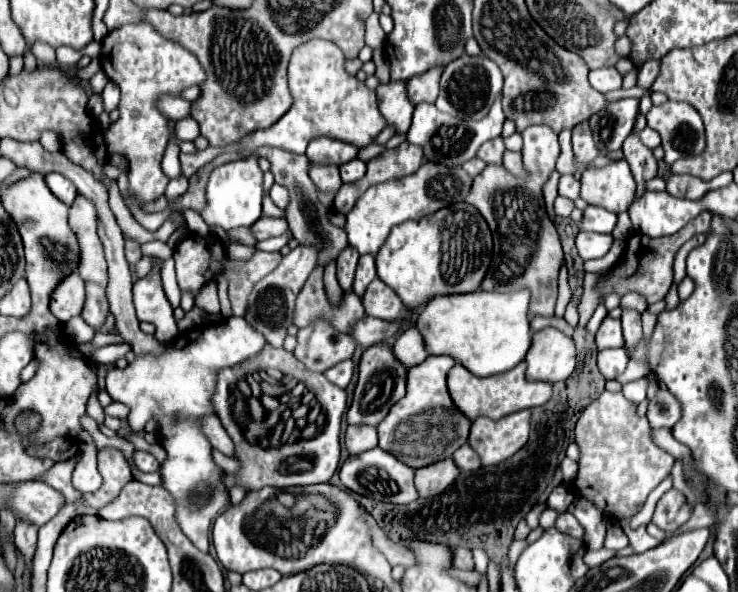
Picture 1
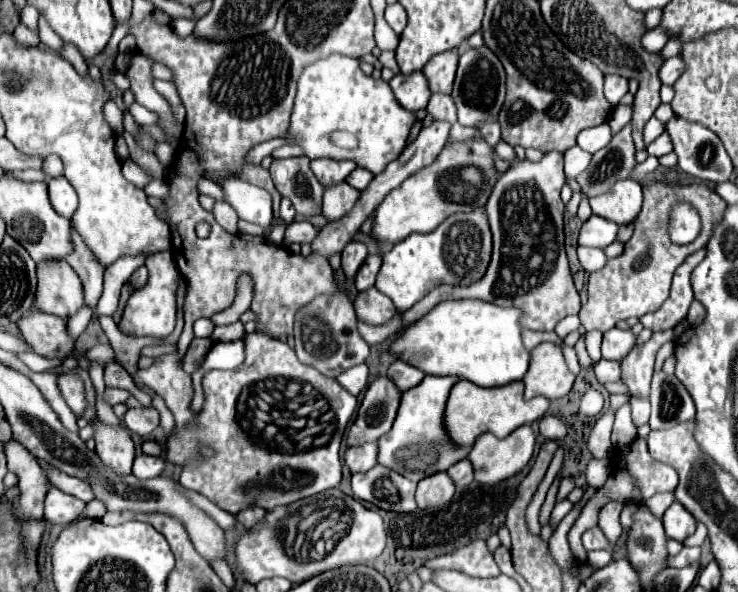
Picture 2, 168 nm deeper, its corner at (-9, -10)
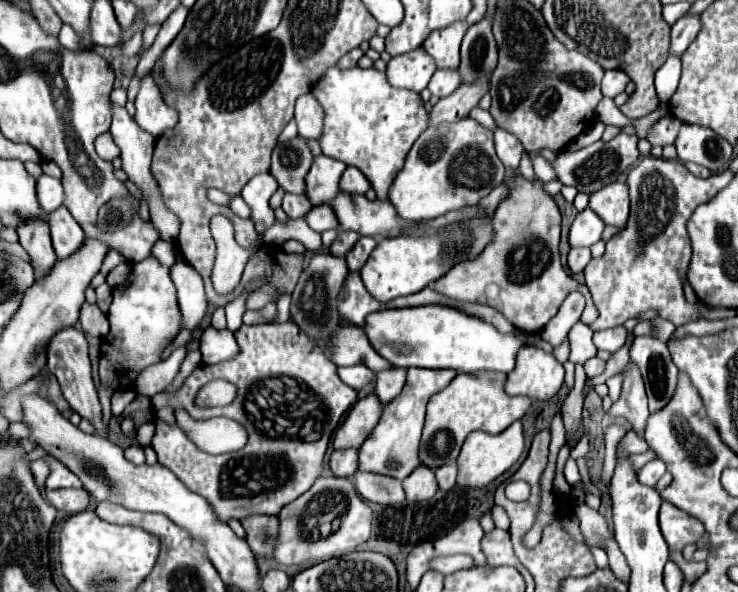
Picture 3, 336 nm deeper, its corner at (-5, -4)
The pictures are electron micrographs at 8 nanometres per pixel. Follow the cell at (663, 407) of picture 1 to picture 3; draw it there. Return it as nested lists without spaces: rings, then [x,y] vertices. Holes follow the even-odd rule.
[[[637,336],[629,350],[629,356],[641,370],[649,398],[649,410],[661,410],[671,400],[679,374],[677,366],[671,360],[667,344],[651,336]]]

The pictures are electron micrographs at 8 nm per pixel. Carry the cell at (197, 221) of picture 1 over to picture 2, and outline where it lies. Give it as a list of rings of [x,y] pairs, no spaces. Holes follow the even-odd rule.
[[[163,178],[154,179],[144,188],[144,192],[149,197],[158,197],[163,200],[170,196],[168,184]]]

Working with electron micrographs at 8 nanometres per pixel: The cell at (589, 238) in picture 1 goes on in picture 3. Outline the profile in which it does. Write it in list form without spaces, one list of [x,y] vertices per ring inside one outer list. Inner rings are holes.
[[[571,248],[571,252],[569,252],[569,270],[573,272],[573,274],[577,274],[577,272],[583,272],[583,268],[587,266],[587,262],[591,260],[591,252],[589,252],[589,248]]]

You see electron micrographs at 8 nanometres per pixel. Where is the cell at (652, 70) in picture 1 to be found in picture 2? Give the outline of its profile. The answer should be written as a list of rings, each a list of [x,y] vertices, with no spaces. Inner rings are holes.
[[[673,56],[673,58],[665,60],[663,66],[661,66],[661,70],[659,70],[661,82],[667,84],[667,86],[673,86],[675,80],[683,74],[683,68],[685,68],[685,66],[683,66],[683,58],[681,58],[681,56]]]

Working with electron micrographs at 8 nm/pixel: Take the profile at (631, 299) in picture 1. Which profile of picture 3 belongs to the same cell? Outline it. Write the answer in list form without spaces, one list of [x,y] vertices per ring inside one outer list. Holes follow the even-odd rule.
[[[625,344],[617,352],[615,352],[606,363],[604,373],[591,379],[591,387],[597,384],[603,384],[611,376],[621,372],[630,360],[629,350],[631,345]]]

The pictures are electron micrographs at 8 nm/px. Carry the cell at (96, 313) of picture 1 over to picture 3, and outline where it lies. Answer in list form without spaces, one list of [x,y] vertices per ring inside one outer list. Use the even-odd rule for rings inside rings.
[[[67,208],[53,210],[49,214],[49,226],[51,226],[51,240],[57,258],[67,258],[85,240],[81,226],[75,222],[75,218],[69,214]]]

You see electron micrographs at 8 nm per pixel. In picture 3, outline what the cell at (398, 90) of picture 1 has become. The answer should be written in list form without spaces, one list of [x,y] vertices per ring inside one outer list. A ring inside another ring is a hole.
[[[421,46],[419,50],[411,50],[411,54],[393,56],[387,64],[387,78],[391,86],[403,86],[407,90],[421,92],[427,88],[435,70],[435,60]]]

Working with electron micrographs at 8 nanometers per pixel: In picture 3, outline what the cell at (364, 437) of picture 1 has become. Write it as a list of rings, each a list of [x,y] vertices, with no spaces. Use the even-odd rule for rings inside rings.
[[[333,450],[329,458],[329,470],[333,476],[353,476],[357,472],[357,450]]]

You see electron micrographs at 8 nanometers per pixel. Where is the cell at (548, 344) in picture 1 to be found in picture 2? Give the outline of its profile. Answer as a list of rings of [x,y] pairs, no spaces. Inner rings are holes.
[[[543,342],[531,350],[531,362],[523,382],[527,400],[533,396],[557,400],[569,394],[575,374],[567,368],[561,348],[557,344]]]

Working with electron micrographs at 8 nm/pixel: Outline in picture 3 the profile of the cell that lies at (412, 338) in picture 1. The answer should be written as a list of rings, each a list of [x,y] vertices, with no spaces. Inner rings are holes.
[[[389,368],[377,374],[377,382],[375,382],[375,396],[383,402],[389,404],[393,398],[399,396],[403,384],[405,384],[405,368]]]

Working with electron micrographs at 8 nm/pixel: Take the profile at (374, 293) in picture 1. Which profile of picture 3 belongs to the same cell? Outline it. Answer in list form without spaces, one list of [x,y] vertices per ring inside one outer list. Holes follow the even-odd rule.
[[[357,272],[347,274],[347,282],[339,292],[339,314],[345,322],[363,326],[367,314],[379,310],[381,304],[365,290],[361,276]]]

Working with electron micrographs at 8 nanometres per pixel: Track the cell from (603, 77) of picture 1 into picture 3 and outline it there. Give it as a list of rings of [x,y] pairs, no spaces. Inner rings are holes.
[[[605,70],[603,82],[601,82],[603,96],[615,98],[617,94],[621,94],[625,90],[627,84],[629,84],[629,76],[623,70]]]

